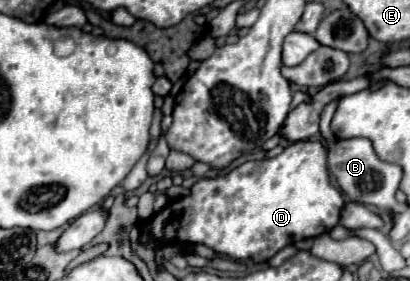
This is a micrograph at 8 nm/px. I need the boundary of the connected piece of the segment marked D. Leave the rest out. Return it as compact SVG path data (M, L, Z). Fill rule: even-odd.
M303 140L287 146L275 158L245 162L239 168L231 170L227 176L213 180L199 180L191 188L189 196L171 202L141 226L141 242L153 238L165 242L179 240L187 244L205 244L217 254L225 254L233 260L251 258L255 262L265 262L289 244L329 232L333 226L337 226L343 204L345 202L341 192L331 184L329 178L325 146L317 140Z

